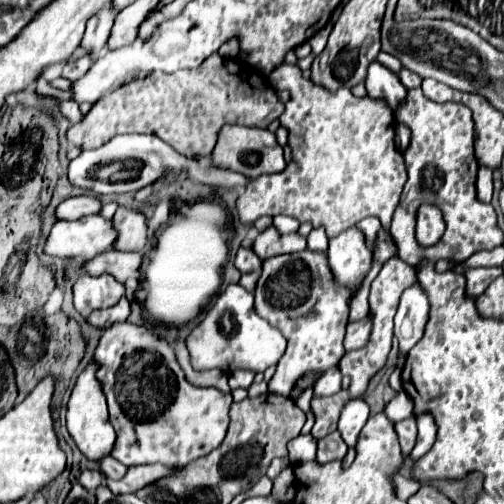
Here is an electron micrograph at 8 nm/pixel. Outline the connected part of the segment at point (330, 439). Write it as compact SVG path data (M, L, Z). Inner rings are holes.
M338 431L322 437L318 441L318 463L328 463L334 459L342 459L346 455L346 443Z

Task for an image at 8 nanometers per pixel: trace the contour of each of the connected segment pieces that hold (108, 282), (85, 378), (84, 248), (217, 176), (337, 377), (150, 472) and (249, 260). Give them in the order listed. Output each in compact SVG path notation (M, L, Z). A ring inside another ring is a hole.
M104 273L100 277L82 275L74 283L74 307L88 317L92 311L102 307L112 307L124 295L124 285L112 275Z
M94 361L80 373L80 377L72 389L72 395L68 401L68 411L66 411L66 421L68 421L68 433L72 435L72 439L76 441L78 449L82 451L82 455L86 459L98 463L112 453L116 433L108 421L108 407L106 407L100 383L96 381L96 363Z
M88 215L76 221L58 221L48 237L46 253L54 257L74 257L84 263L96 255L110 251L118 231L110 219L102 215Z
M116 135L112 141L98 149L86 149L76 159L70 161L68 177L70 183L82 189L88 189L92 193L126 193L126 191L138 191L148 185L154 185L160 179L166 177L178 177L180 173L188 173L188 179L198 181L202 185L212 187L224 187L232 189L238 185L246 185L250 179L222 167L214 167L210 163L200 163L190 157L184 157L176 153L170 145L160 141L156 135ZM108 165L116 165L116 173L108 171Z
M336 369L332 371L326 371L318 381L316 381L316 387L314 387L314 393L320 395L320 397L326 397L326 395L334 395L338 393L342 387L342 375L336 373Z
M142 465L142 467L132 467L128 469L126 477L120 481L112 481L108 479L108 489L112 489L112 493L136 493L138 489L152 485L156 481L160 481L162 477L168 477L174 469L166 467L166 465Z
M240 247L234 265L236 265L242 273L250 273L250 271L258 271L258 273L260 273L262 261L256 257L256 253L252 253L252 249L244 249L244 247Z

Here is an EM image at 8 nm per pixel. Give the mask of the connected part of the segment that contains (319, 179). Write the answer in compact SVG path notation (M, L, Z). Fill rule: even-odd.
M288 63L280 65L280 69L276 69L268 81L272 81L274 89L290 91L290 101L286 103L280 123L290 133L288 145L292 149L292 163L284 169L284 173L264 175L246 185L244 195L240 195L236 203L240 221L254 223L262 215L290 215L300 223L310 221L314 227L324 227L330 239L368 215L378 217L382 225L390 229L394 209L406 183L406 169L404 159L394 145L394 113L388 113L388 105L380 105L380 101L372 101L370 97L358 99L346 87L332 93L320 85L314 85L312 81L306 81L302 71Z

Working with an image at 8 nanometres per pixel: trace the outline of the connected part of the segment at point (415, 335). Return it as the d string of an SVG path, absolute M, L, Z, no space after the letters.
M416 281L408 287L398 303L398 311L394 317L394 335L400 343L400 353L408 353L424 335L424 327L428 323L430 303L420 283Z

